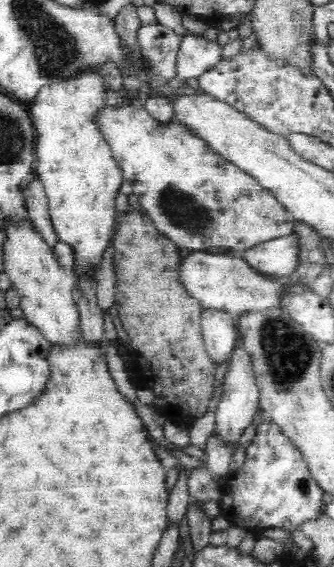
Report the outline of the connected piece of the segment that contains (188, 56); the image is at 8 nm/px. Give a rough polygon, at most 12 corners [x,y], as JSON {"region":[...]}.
{"region":[[180,37],[176,77],[197,78],[222,59],[218,41]]}

